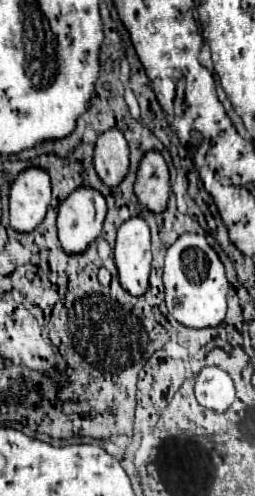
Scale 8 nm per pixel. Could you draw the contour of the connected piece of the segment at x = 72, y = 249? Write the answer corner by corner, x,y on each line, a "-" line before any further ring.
92,188
74,190
58,208
58,236
66,254
82,254
102,232
106,200

